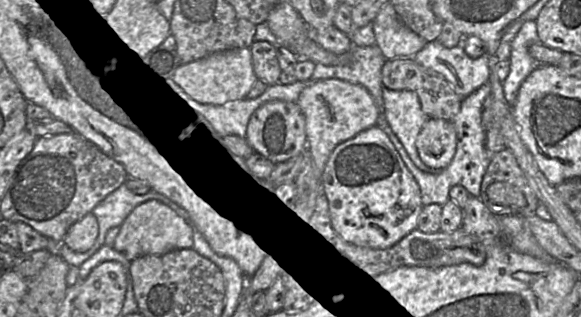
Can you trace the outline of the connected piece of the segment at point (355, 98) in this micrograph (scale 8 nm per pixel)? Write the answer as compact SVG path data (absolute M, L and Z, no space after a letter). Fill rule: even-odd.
M339 79L311 82L302 90L296 104L305 119L305 152L308 152L319 180L332 151L361 131L375 126L379 116L378 107L366 88Z

